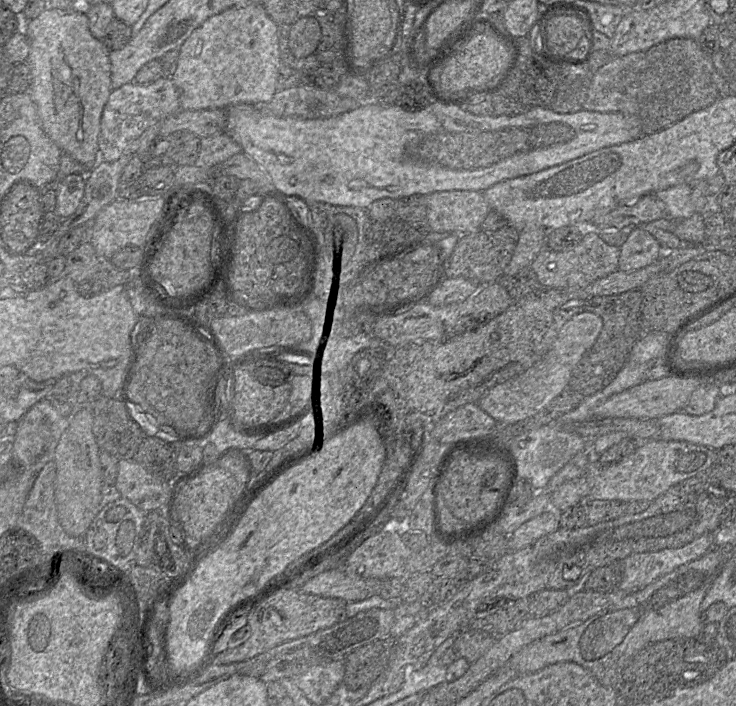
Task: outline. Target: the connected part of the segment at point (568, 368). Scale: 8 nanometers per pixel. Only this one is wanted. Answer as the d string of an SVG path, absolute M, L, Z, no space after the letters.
M581 312L568 320L543 359L521 375L491 388L478 402L481 409L500 425L512 425L536 415L566 387L574 367L593 346L603 327L602 318L593 312Z

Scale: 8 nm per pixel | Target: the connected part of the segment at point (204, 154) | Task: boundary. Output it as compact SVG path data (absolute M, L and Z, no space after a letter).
M228 134L201 138L200 151L194 166L211 168L242 152L242 147Z

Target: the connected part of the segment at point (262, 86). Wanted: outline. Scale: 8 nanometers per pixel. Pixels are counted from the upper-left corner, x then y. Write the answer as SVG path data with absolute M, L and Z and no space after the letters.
M249 5L246 7L232 7L219 14L211 16L196 28L185 40L179 49L177 68L171 76L171 80L179 93L181 110L201 109L226 109L231 105L239 103L265 104L269 102L277 92L277 81L281 72L281 56L278 42L278 28L275 22L269 17L263 5Z

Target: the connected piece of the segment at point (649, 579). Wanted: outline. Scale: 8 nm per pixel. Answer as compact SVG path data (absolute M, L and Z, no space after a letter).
M706 533L680 548L664 549L657 552L631 554L621 562L622 579L617 587L617 590L627 594L642 590L659 578L672 573L679 567L699 559L705 555L712 547L713 534Z

